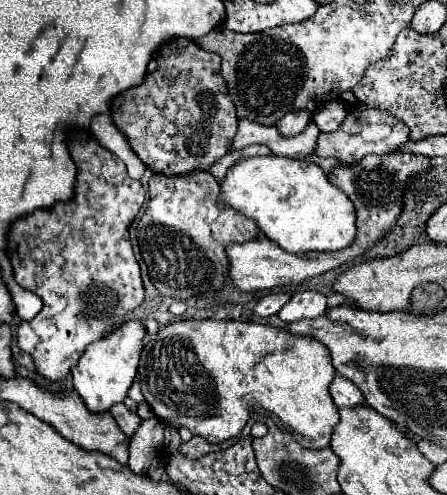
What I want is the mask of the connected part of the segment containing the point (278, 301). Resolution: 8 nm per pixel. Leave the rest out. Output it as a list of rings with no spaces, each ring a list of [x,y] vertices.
[[[269,293],[265,295],[257,305],[255,305],[255,315],[259,317],[269,317],[279,313],[279,309],[285,305],[285,301],[289,301],[291,295],[289,293]]]

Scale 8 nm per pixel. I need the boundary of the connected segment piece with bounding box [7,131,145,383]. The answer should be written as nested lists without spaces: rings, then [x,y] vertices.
[[[87,131],[71,133],[69,149],[79,169],[75,183],[75,201],[69,205],[57,203],[51,211],[37,211],[33,215],[17,219],[9,231],[7,245],[7,255],[15,271],[15,281],[23,289],[37,293],[43,299],[43,309],[39,311],[39,315],[19,325],[17,343],[33,357],[39,375],[51,383],[65,379],[71,373],[73,365],[77,365],[79,357],[85,353],[87,345],[119,329],[127,321],[127,315],[145,301],[139,263],[133,255],[127,231],[145,201],[143,185],[131,179],[125,163],[103,149],[97,139]]]

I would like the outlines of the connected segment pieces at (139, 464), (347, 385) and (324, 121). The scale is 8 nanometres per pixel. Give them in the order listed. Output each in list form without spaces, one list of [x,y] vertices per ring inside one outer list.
[[[147,419],[141,423],[139,431],[131,437],[129,449],[129,469],[137,475],[145,475],[155,451],[163,445],[165,423],[161,419]]]
[[[337,375],[335,381],[331,383],[331,397],[335,407],[357,407],[365,403],[363,393],[349,379],[341,375]]]
[[[335,99],[335,101],[329,101],[327,105],[323,105],[323,109],[317,111],[313,115],[313,121],[317,123],[317,127],[321,131],[335,131],[343,123],[345,117],[347,117],[345,103],[341,99]]]

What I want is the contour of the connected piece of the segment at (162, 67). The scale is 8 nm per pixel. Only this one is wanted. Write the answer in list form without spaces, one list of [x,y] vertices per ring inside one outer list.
[[[171,39],[159,47],[155,61],[159,63],[155,73],[149,73],[139,87],[127,89],[111,101],[111,119],[115,127],[125,133],[133,151],[151,171],[167,177],[179,177],[197,169],[205,171],[215,165],[217,159],[229,153],[237,133],[235,105],[227,93],[225,79],[221,77],[221,57],[217,53],[199,49],[195,41]]]

